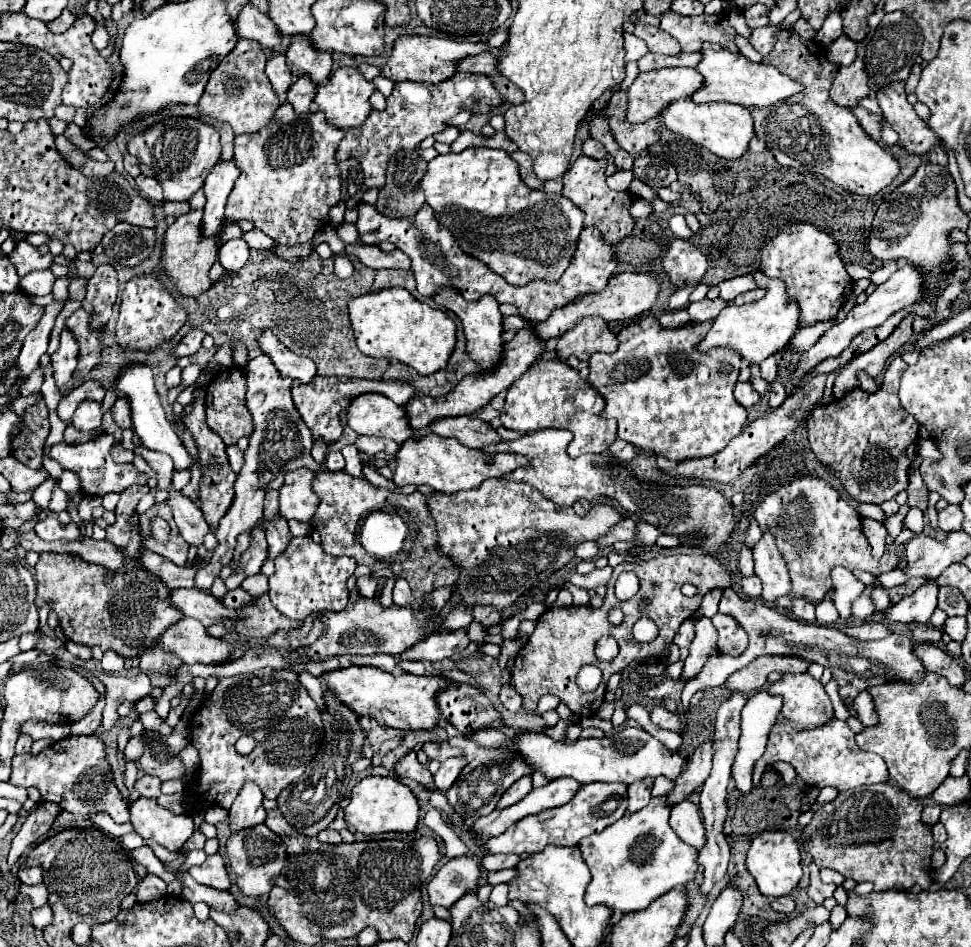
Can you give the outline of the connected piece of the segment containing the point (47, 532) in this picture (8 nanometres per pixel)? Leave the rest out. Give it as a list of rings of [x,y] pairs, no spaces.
[[[47,516],[47,518],[41,518],[39,522],[37,522],[37,526],[35,526],[35,532],[37,532],[37,536],[39,538],[43,538],[43,540],[61,540],[61,538],[67,538],[67,540],[71,540],[71,538],[77,538],[79,536],[79,526],[75,524],[75,522],[71,522],[71,524],[61,524],[57,518],[53,518],[53,516]]]

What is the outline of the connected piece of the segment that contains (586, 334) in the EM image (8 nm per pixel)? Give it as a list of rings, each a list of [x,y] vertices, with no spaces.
[[[599,316],[581,320],[575,328],[567,330],[557,338],[557,356],[565,360],[567,356],[577,356],[579,360],[589,360],[595,352],[615,352],[619,346],[617,334]]]

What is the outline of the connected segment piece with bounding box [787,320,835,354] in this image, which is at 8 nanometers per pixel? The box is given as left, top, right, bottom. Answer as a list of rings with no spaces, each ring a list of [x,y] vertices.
[[[835,320],[817,322],[817,324],[813,324],[813,326],[803,326],[803,328],[793,336],[793,340],[791,340],[791,344],[787,346],[787,350],[797,352],[797,354],[809,350],[809,348],[821,338],[821,334],[823,334],[825,330],[829,330],[833,324],[835,324]]]

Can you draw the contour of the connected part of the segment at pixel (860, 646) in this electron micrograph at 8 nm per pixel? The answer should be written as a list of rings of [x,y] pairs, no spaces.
[[[733,588],[723,590],[718,612],[737,620],[737,624],[749,634],[749,648],[743,656],[732,657],[721,653],[710,656],[705,662],[701,674],[685,683],[681,696],[683,705],[681,714],[688,720],[690,719],[690,700],[699,688],[721,686],[737,668],[745,668],[757,656],[797,656],[801,660],[813,660],[813,662],[833,670],[833,678],[837,680],[843,698],[855,698],[861,690],[871,688],[875,684],[885,684],[891,680],[919,682],[925,676],[925,668],[919,664],[919,658],[913,656],[911,640],[903,634],[891,634],[883,640],[861,642],[857,638],[847,636],[839,628],[803,624],[783,612],[777,612],[773,606],[741,598]]]

